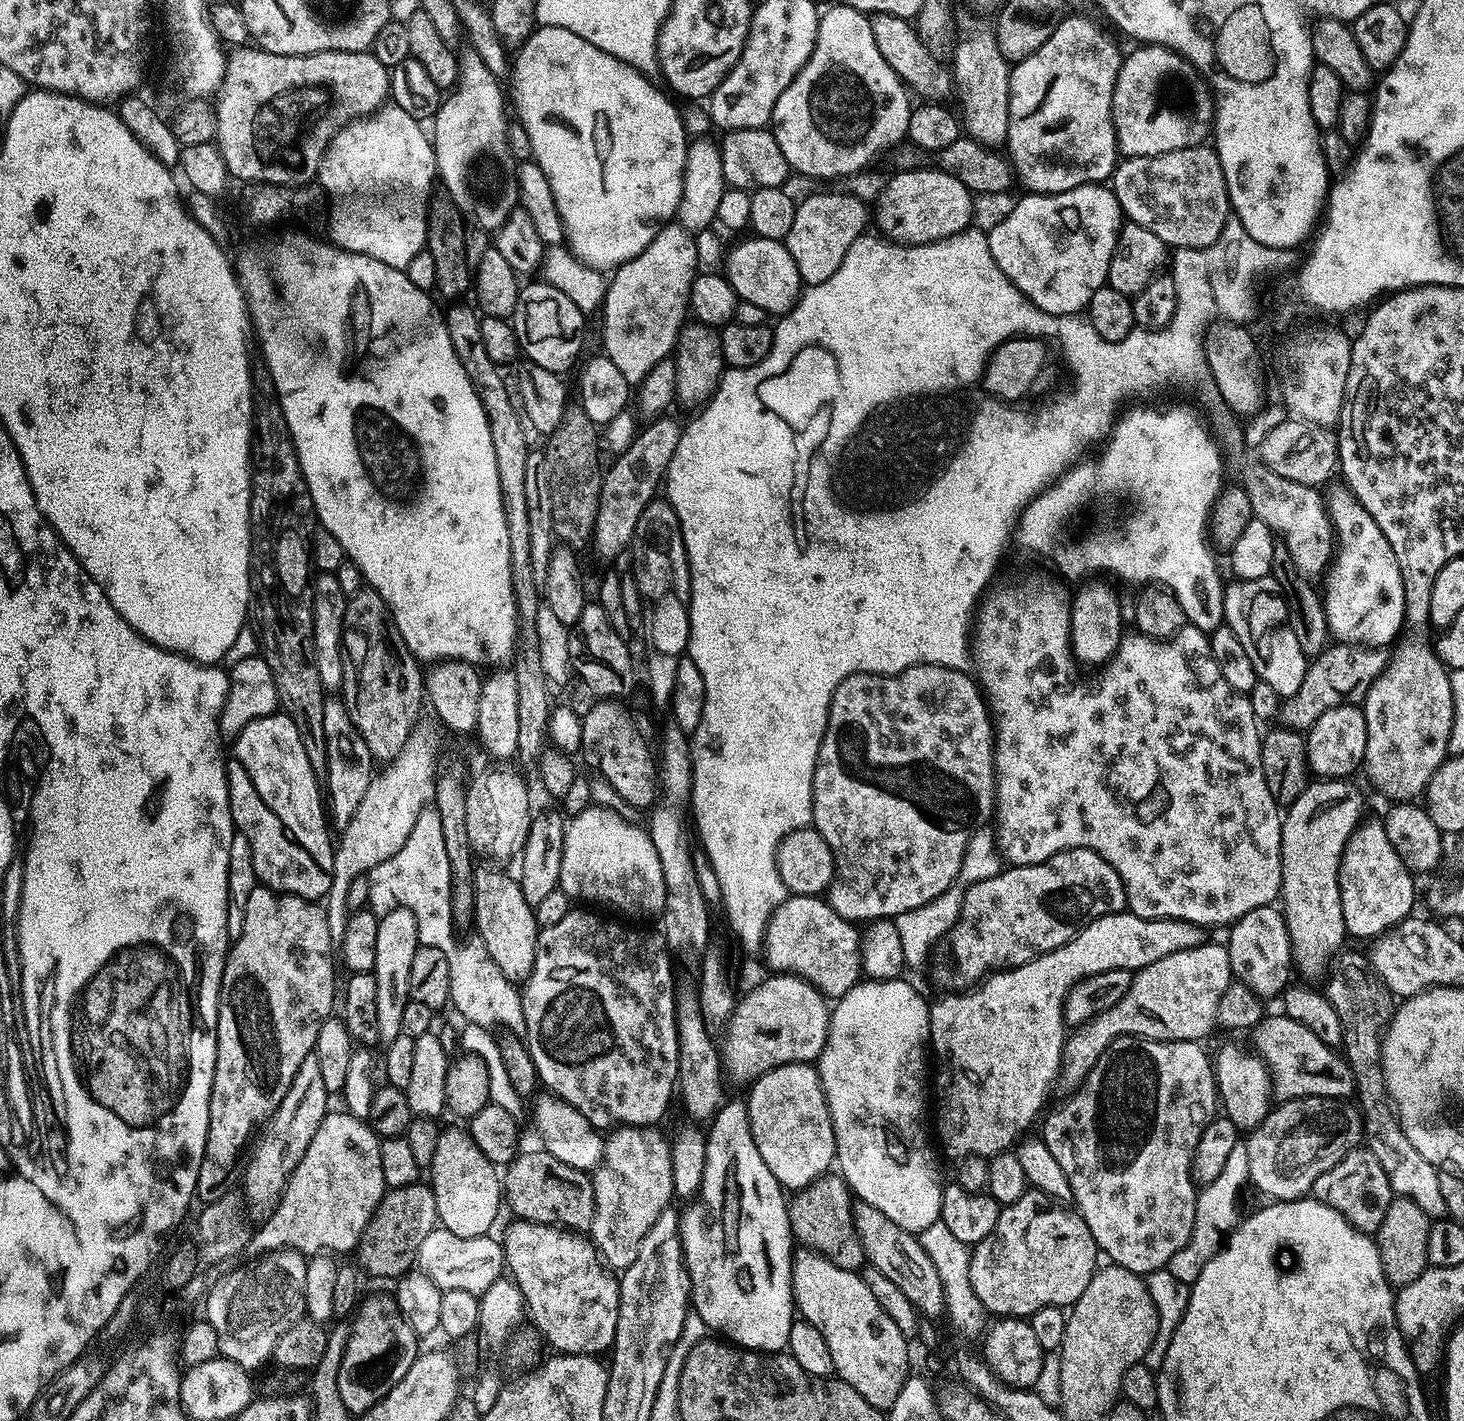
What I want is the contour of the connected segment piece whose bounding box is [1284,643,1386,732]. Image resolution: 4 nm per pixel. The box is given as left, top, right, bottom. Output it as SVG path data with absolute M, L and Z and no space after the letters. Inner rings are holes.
M1337 643L1326 648L1310 663L1298 691L1285 703L1285 711L1290 711L1287 725L1293 731L1306 732L1316 724L1318 718L1330 709L1339 708L1341 704L1361 705L1369 686L1379 675L1386 663L1385 653L1373 649L1351 648L1351 645ZM1328 692L1336 700L1328 700Z

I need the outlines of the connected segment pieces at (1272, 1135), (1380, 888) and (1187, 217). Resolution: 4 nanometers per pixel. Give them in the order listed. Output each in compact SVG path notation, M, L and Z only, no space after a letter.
M1308 1096L1296 1100L1277 1103L1268 1116L1251 1129L1252 1137L1246 1140L1250 1158L1251 1183L1276 1202L1298 1200L1309 1195L1319 1176L1324 1176L1356 1143L1364 1136L1362 1112L1355 1103L1347 1104L1347 1099L1331 1096Z
M1384 820L1359 824L1349 831L1340 856L1340 901L1345 929L1349 933L1361 932L1368 938L1389 926L1399 925L1407 917L1404 915L1416 900L1416 888L1412 885L1413 873L1398 858L1398 850L1390 846Z
M1197 146L1180 149L1177 152L1151 158L1134 158L1127 164L1128 177L1114 184L1116 201L1120 203L1120 211L1126 217L1132 212L1128 220L1136 216L1134 224L1140 220L1138 226L1146 230L1156 228L1165 244L1168 240L1176 240L1176 249L1189 248L1191 244L1200 244L1203 248L1209 247L1218 238L1220 231L1224 229L1224 223L1230 218L1230 201L1228 199L1228 187L1224 181L1224 172L1220 168L1220 159L1211 147Z

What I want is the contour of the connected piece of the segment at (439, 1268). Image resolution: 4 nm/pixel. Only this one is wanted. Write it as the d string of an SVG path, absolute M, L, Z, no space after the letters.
M436 1226L433 1232L432 1229L425 1231L424 1240L420 1243L419 1267L441 1290L464 1290L479 1297L501 1279L506 1268L503 1243L492 1239L491 1235L458 1238L443 1226Z

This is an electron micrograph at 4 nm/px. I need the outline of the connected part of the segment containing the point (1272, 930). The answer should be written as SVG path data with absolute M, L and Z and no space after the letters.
M1257 910L1245 912L1243 916L1235 921L1232 928L1232 937L1226 940L1228 950L1228 964L1232 967L1233 977L1242 983L1261 1001L1276 996L1288 984L1288 975L1293 975L1294 961L1292 959L1292 943L1288 940L1288 929L1283 923L1272 921L1268 910Z

